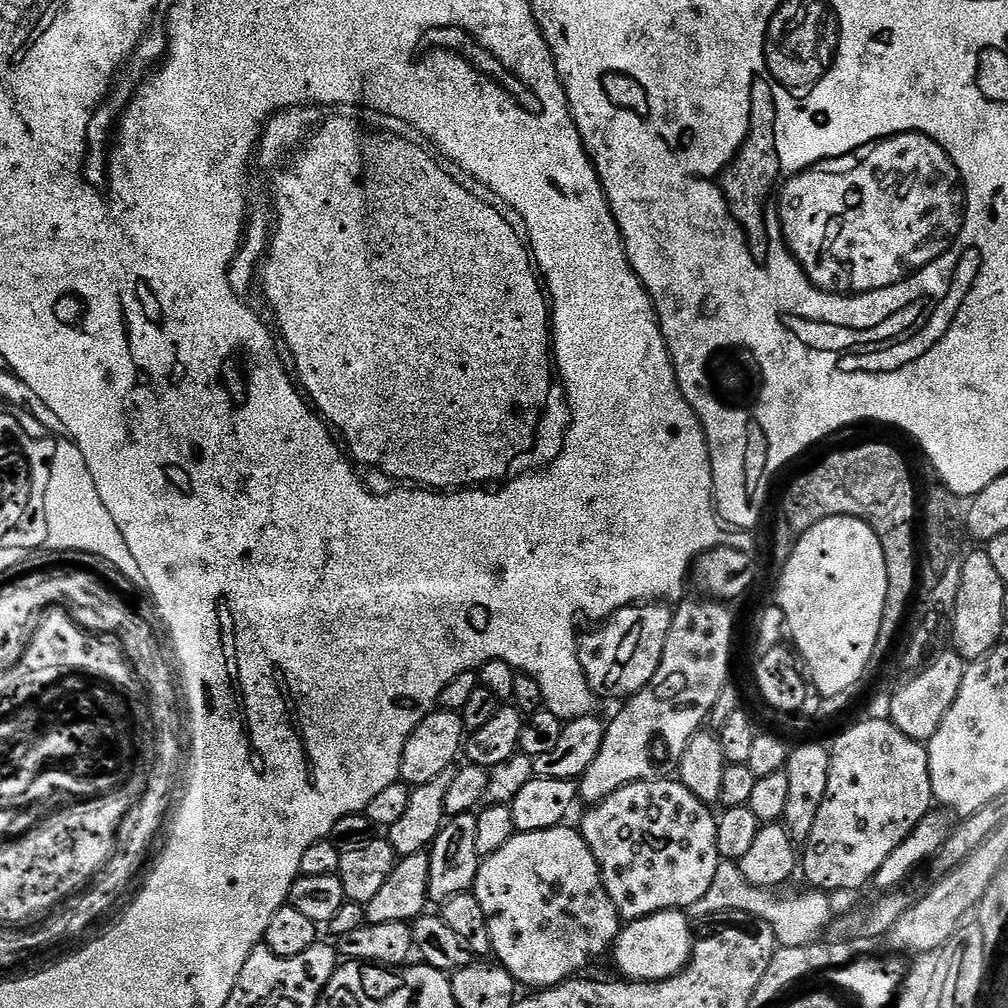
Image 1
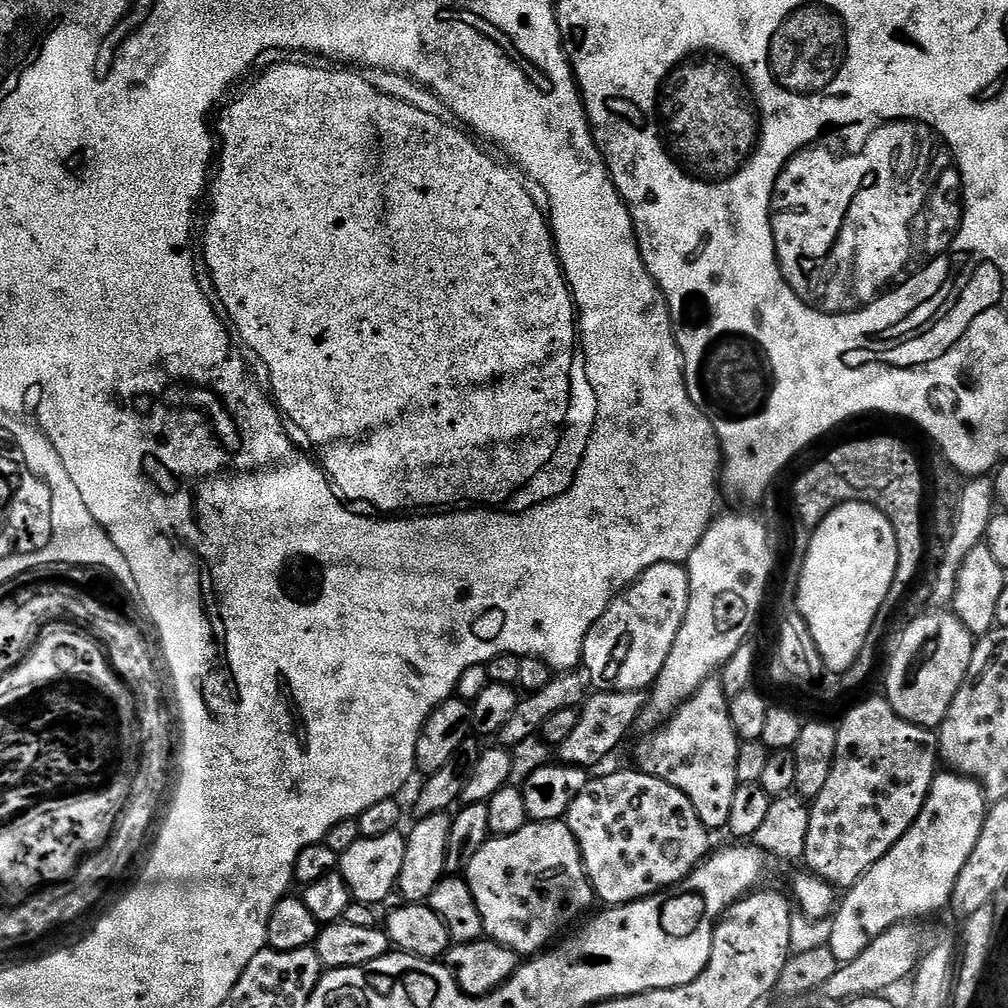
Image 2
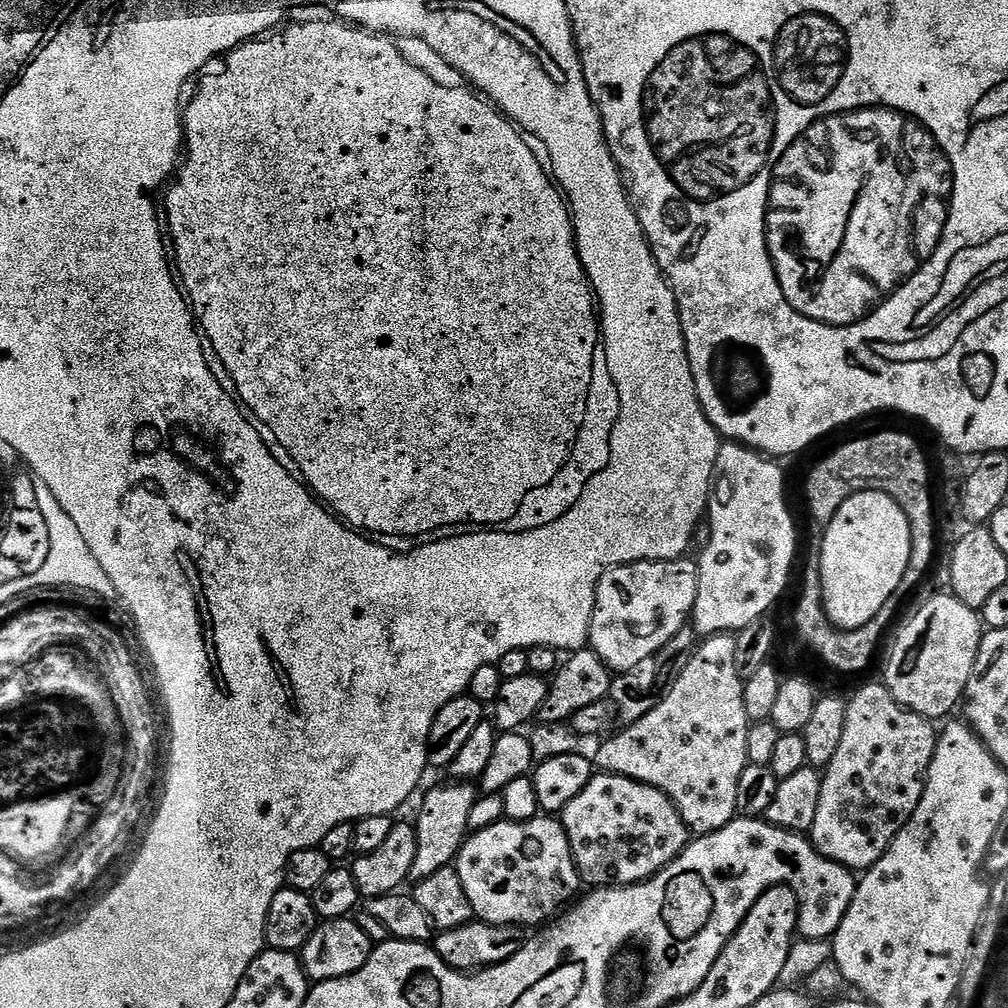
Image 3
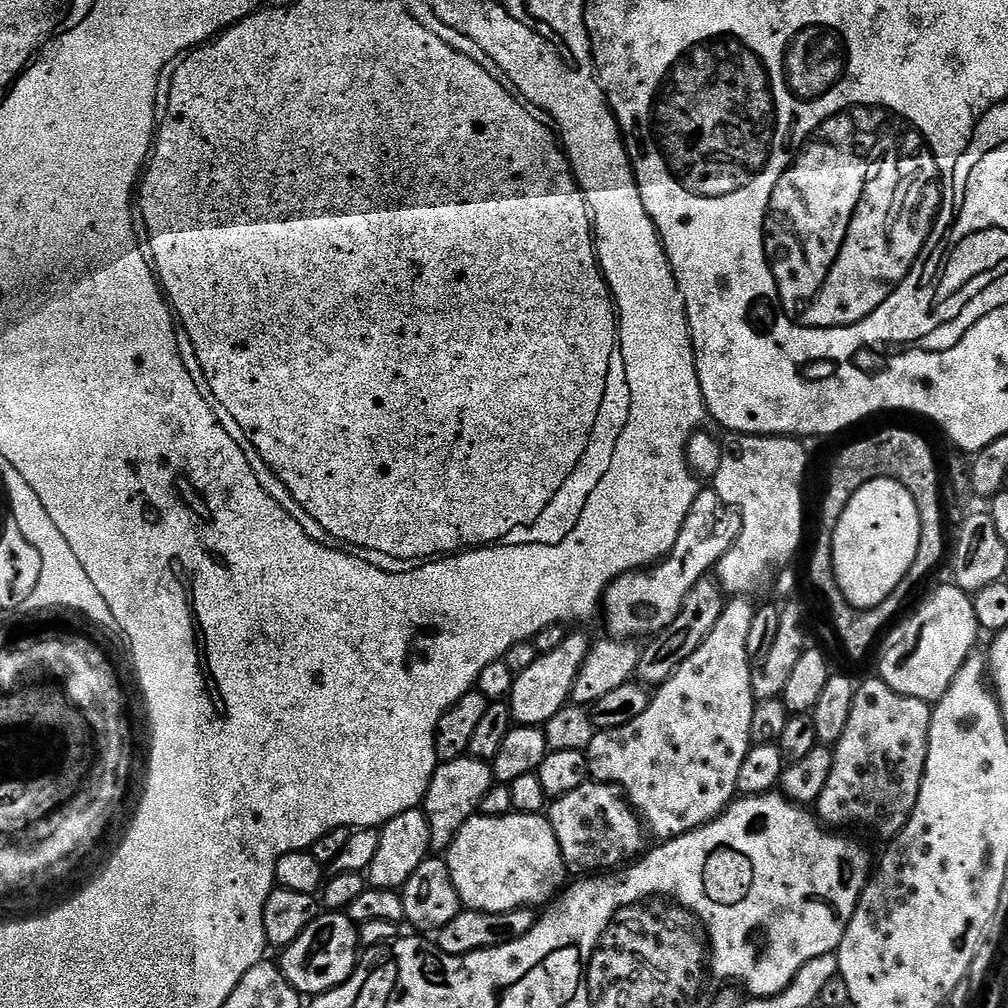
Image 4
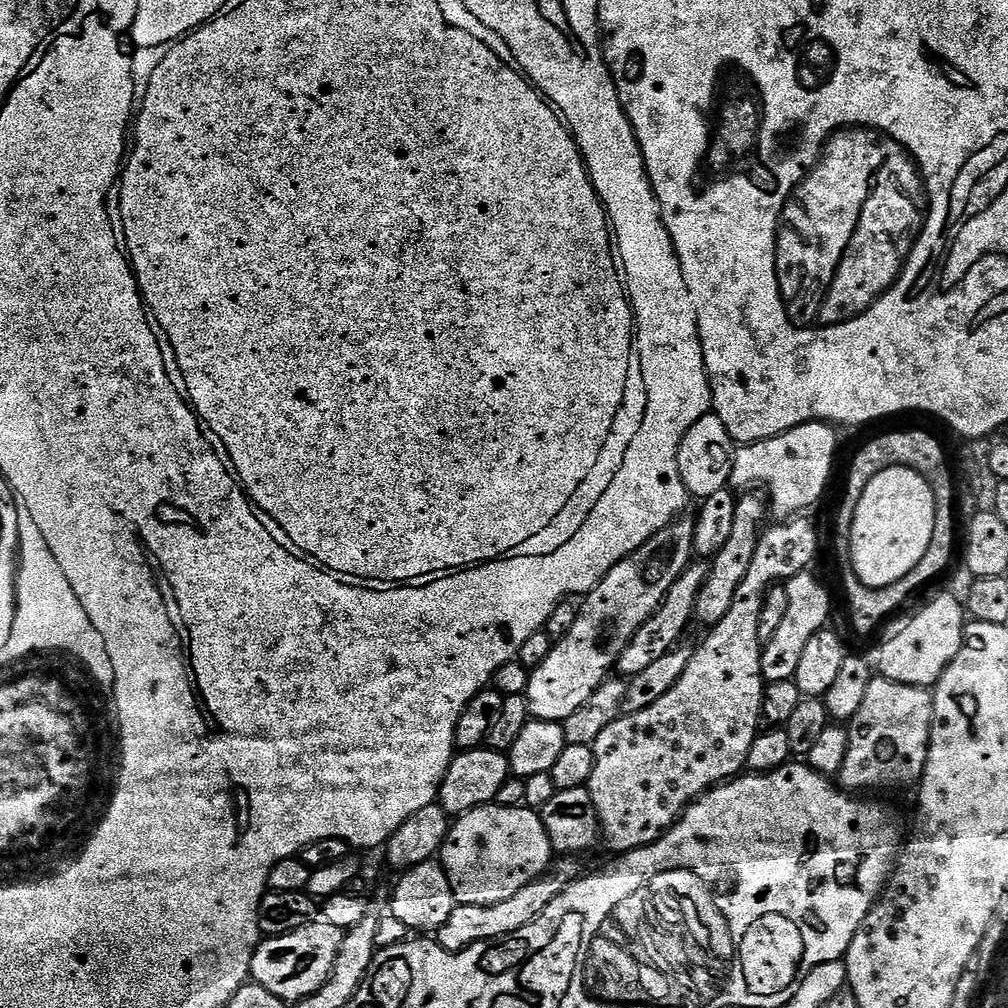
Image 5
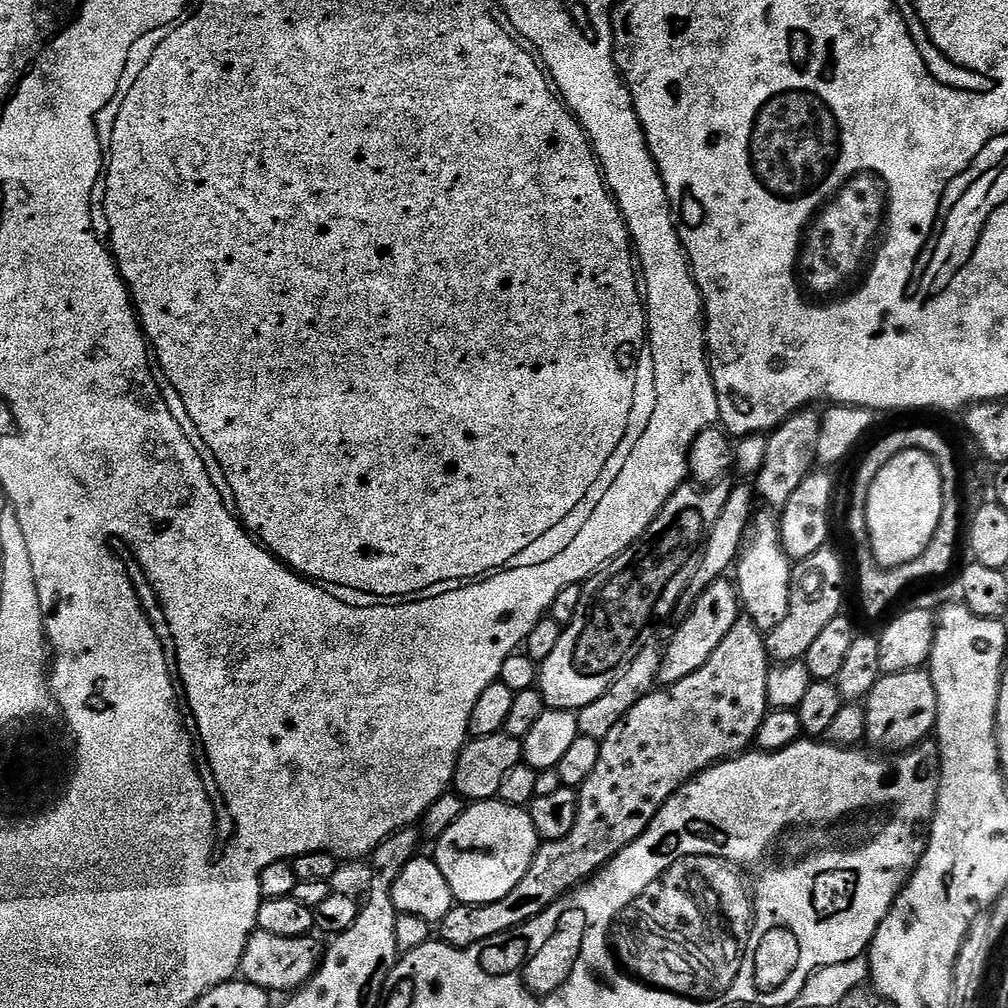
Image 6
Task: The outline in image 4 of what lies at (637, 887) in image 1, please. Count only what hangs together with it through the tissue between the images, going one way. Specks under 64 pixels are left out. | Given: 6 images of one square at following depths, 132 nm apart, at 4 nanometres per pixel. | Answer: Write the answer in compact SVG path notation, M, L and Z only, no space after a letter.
M589 782L578 786L578 790L570 790L570 794L553 799L546 815L548 821L552 823L554 834L558 838L564 866L569 873L604 874L609 870L619 870L633 863L645 851L645 825L636 815L635 808L629 804L627 795L617 785Z

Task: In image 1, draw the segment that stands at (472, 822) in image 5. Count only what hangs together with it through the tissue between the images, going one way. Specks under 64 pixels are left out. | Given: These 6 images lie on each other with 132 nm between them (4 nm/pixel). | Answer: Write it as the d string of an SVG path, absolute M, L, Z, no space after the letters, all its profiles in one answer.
M561 826L550 830L538 830L537 832L517 832L516 835L510 838L510 842L506 842L506 846L502 846L502 850L481 859L480 869L476 875L474 895L482 906L482 914L486 914L486 926L490 926L491 955L500 959L498 961L499 967L509 977L512 975L520 984L529 984L529 989L532 990L553 988L554 985L560 984L564 980L573 979L577 974L583 973L580 971L587 964L594 963L599 956L607 957L610 949L615 945L616 937L619 936L622 927L622 917L616 911L614 902L606 890L604 879L600 877L600 867L590 850L590 846L586 846L583 836L575 827L568 827Z

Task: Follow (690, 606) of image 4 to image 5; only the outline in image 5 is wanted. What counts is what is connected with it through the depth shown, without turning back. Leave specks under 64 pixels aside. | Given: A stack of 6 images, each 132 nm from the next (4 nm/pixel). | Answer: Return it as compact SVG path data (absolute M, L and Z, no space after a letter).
M748 490L736 501L734 510L734 526L724 545L711 557L708 564L708 573L698 590L696 599L695 619L701 620L705 626L716 624L730 610L734 602L734 590L738 590L738 582L746 576L750 568L750 561L754 558L754 550L760 541L760 533L770 516L770 504L763 495L755 496L755 491Z

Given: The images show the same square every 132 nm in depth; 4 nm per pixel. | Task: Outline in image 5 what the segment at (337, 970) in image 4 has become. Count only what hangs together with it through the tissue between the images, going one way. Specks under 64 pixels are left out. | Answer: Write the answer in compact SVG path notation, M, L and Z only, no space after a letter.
M313 922L302 926L302 930L294 930L290 934L270 936L261 939L256 947L256 953L252 959L251 979L257 984L266 986L270 994L282 998L285 1002L295 1002L314 994L327 982L334 970L334 962L338 962L338 950L342 950L345 929L338 926L330 926L323 922Z

